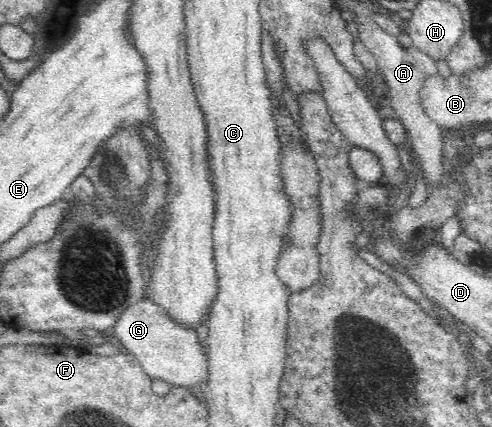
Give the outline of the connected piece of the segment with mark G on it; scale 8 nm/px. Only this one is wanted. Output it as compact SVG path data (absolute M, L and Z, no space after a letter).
M143 299L134 305L130 305L116 321L114 325L113 341L117 342L123 351L130 352L138 358L144 371L153 379L166 381L170 386L184 387L187 390L204 390L208 383L208 356L204 347L198 341L198 335L194 328L184 326L176 322L162 306L150 299Z

